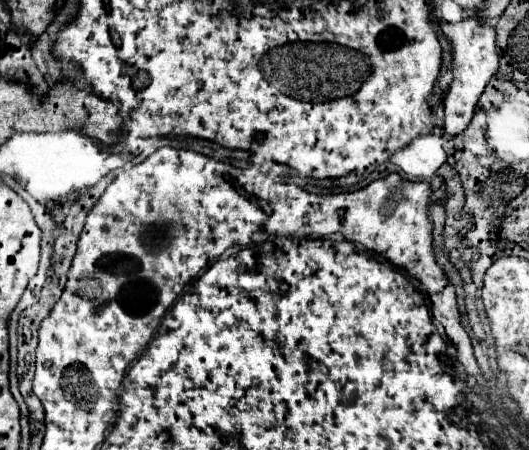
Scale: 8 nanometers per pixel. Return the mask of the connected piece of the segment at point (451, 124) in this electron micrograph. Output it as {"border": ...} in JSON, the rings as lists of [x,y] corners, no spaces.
{"border":[[[469,16],[467,20],[461,20],[457,24],[443,22],[441,28],[453,46],[453,80],[445,96],[443,130],[455,136],[463,132],[463,128],[467,128],[483,90],[487,88],[489,80],[499,72],[499,54],[497,54],[497,42],[495,42],[495,26],[489,22],[481,22],[481,18]]]}

